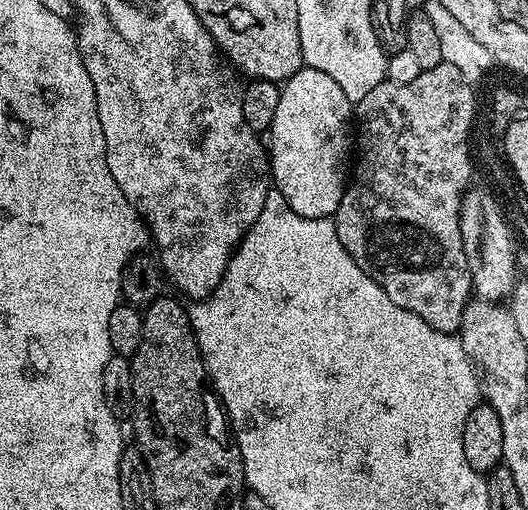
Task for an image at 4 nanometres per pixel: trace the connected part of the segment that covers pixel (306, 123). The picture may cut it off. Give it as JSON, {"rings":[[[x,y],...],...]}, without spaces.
{"rings":[[[302,67],[283,82],[278,111],[270,130],[270,177],[275,192],[282,194],[298,215],[332,217],[338,211],[350,177],[350,122],[353,117],[354,102],[346,99],[346,91],[323,71]]]}

